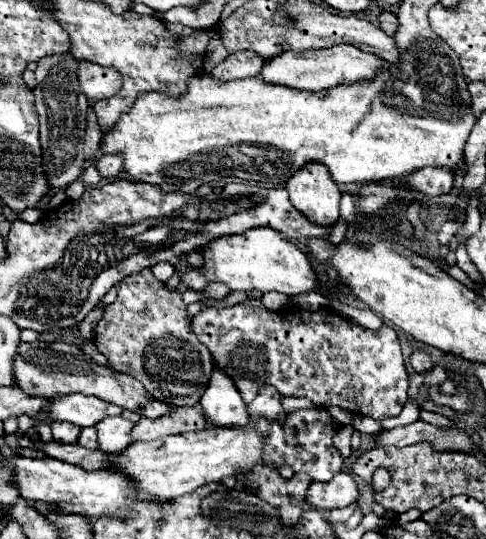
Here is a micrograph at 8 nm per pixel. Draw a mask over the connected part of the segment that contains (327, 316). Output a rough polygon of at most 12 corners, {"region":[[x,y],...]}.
{"region":[[247,299],[193,317],[245,405],[263,385],[373,419],[409,377],[389,325]]}

